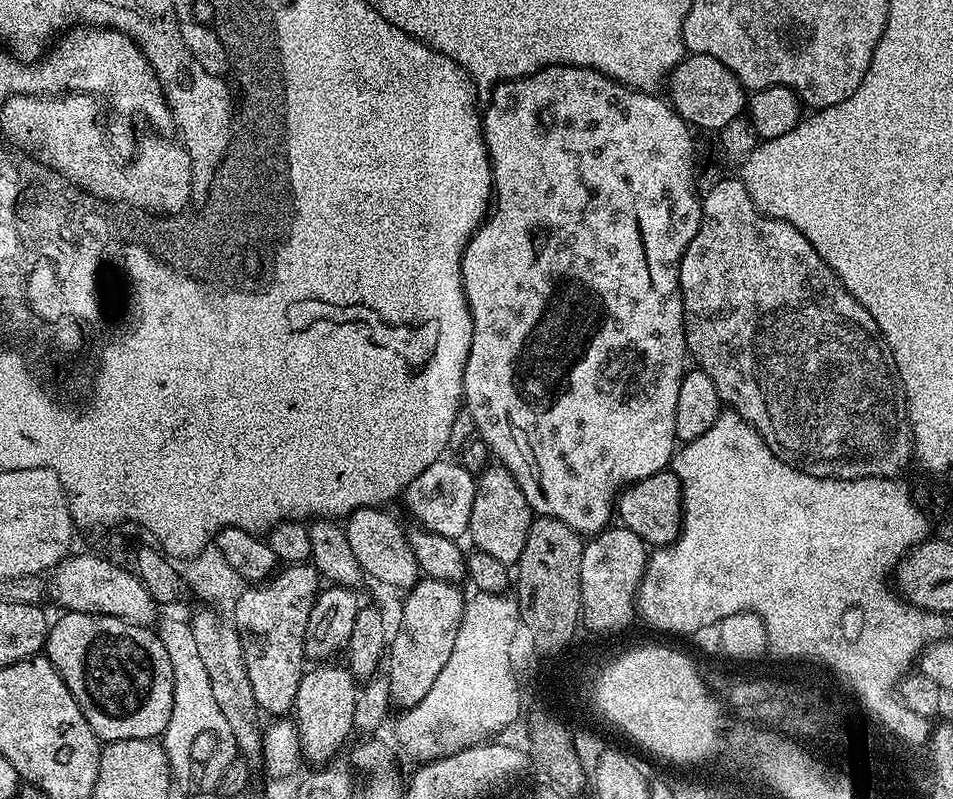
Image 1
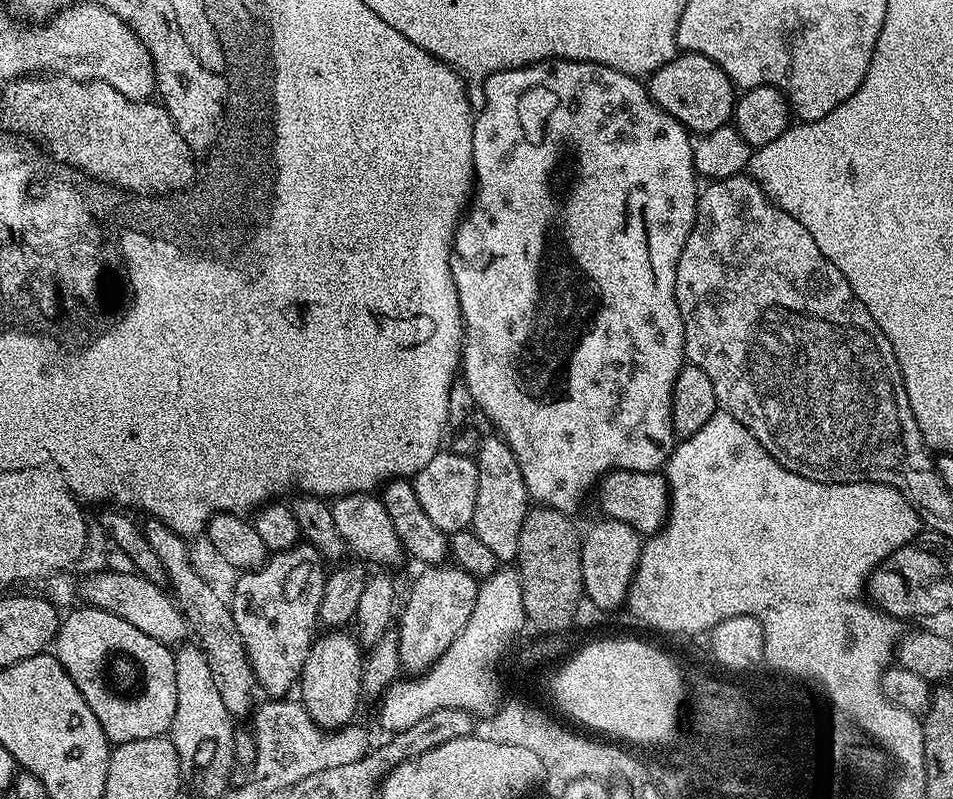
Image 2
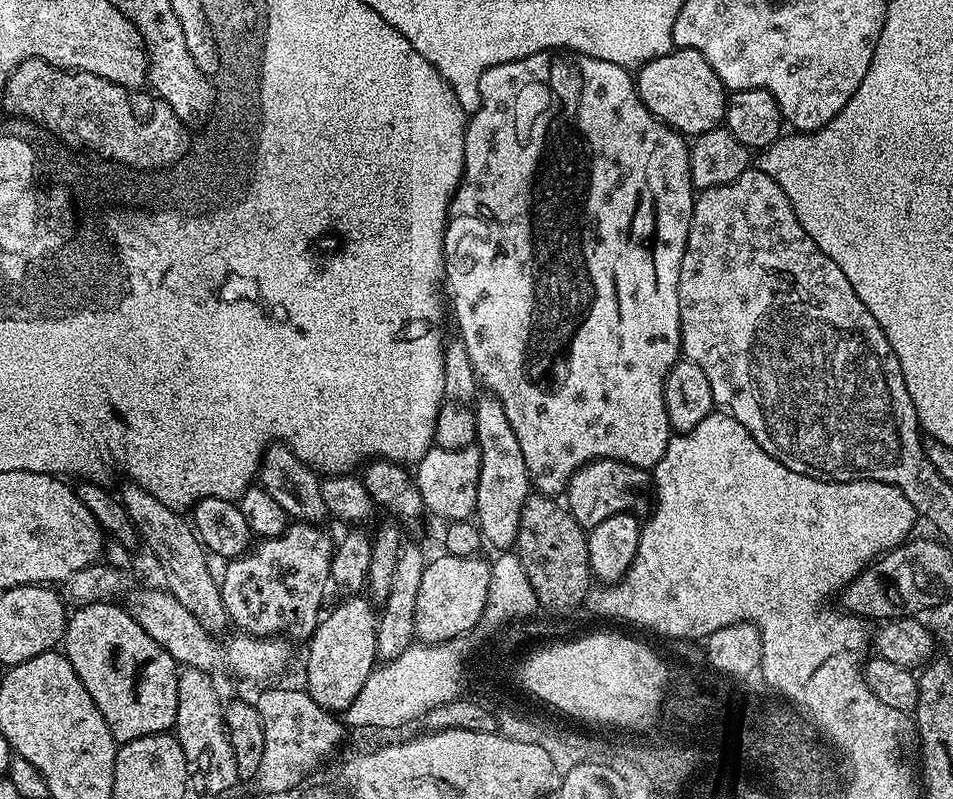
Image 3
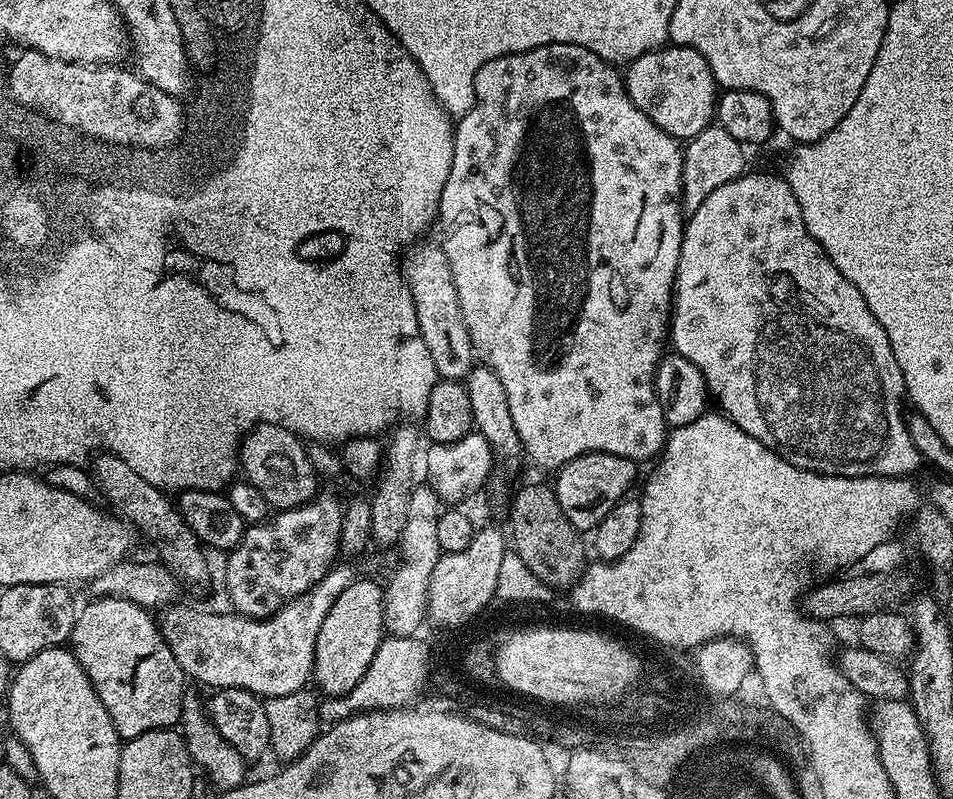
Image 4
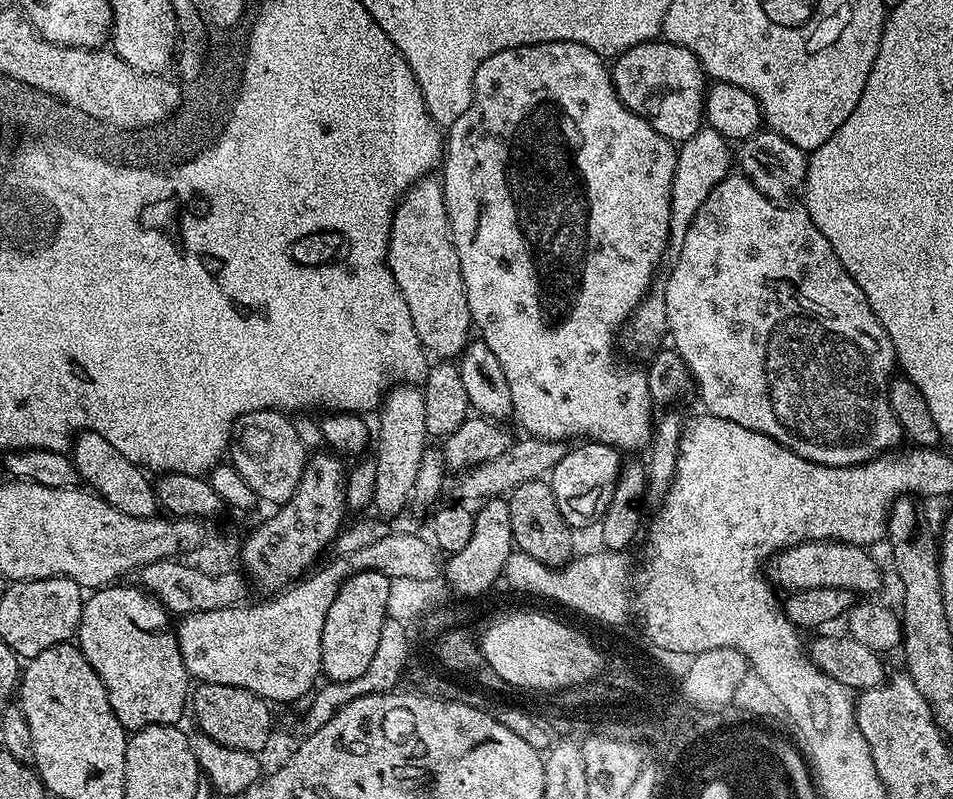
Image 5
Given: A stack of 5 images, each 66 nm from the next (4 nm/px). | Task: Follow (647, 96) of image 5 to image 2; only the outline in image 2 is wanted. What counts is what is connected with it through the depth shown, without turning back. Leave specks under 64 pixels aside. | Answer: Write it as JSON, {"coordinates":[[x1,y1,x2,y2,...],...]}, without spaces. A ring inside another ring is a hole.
{"coordinates":[[697,52,678,54,670,62,652,73,646,84,653,102,666,114,678,118,682,126,692,134,703,134,718,130,733,119,738,89,723,70,710,58]]}

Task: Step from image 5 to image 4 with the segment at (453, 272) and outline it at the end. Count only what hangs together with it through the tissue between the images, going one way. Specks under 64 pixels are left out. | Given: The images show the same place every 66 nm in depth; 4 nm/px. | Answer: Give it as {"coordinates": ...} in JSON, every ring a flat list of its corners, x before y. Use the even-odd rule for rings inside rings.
{"coordinates":[[417,243,402,260,404,279,414,298,414,310,420,327,422,342,434,358,436,375,441,380,467,381,474,367,474,353,470,342,470,330,466,330,466,318,462,318,462,306,458,290,454,286,454,274,443,247]]}

